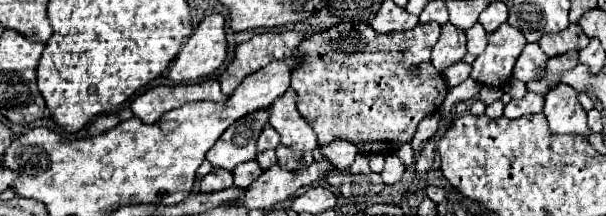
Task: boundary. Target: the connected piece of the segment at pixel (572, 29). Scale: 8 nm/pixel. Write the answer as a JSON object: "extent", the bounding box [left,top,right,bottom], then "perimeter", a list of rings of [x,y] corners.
{"extent":[538,24,588,56],"perimeter":[[[570,24],[566,30],[556,34],[546,34],[538,40],[538,46],[544,50],[546,56],[560,56],[570,50],[582,50],[588,46],[588,36],[582,32],[578,24]]]}

